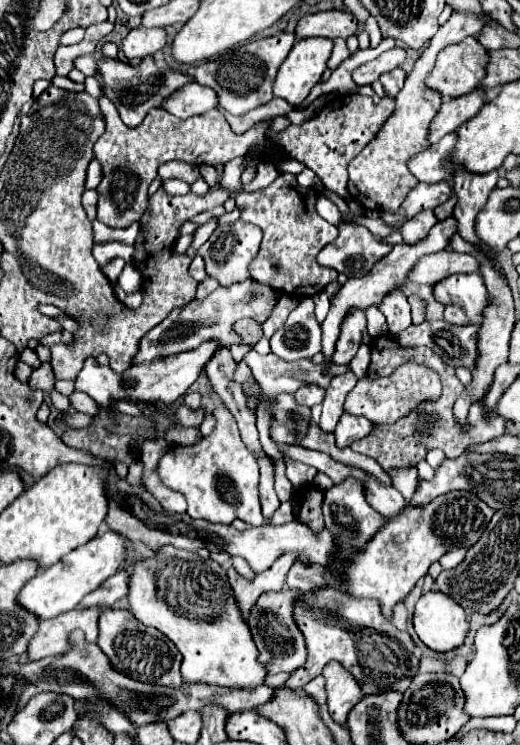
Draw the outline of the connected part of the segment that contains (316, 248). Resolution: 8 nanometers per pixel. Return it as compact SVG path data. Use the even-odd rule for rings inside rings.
M280 174L268 188L252 194L240 192L236 204L242 208L242 220L256 224L262 230L262 244L256 258L250 262L250 276L258 282L268 282L288 294L306 292L312 286L312 296L320 294L330 282L336 280L336 272L322 268L316 262L316 254L338 234L332 224L322 220L316 210L308 210L306 198L294 188L296 178L292 174Z

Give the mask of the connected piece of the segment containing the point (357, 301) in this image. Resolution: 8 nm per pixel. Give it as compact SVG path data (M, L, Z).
M446 218L444 222L438 222L432 230L430 230L430 236L414 246L408 246L408 244L396 244L392 248L392 252L388 256L384 256L382 260L378 260L374 264L374 268L366 274L366 276L360 276L360 278L350 278L346 284L340 286L340 290L336 292L336 296L332 298L332 306L330 306L330 312L326 316L326 320L322 322L322 354L326 358L326 362L330 362L332 354L334 354L334 344L338 340L338 334L340 334L340 324L344 320L344 316L352 310L352 308L358 308L358 310L364 310L368 306L378 306L382 302L382 298L386 296L386 292L390 292L392 288L398 288L404 280L406 280L406 272L410 272L410 268L416 264L418 258L422 256L428 256L428 254L434 254L434 252L440 252L448 246L448 238L454 234L454 218Z

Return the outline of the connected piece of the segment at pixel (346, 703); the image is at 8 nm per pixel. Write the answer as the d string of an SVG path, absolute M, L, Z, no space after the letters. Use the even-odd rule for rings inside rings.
M328 662L322 670L322 676L326 678L328 712L334 722L344 726L348 712L364 698L364 692L360 690L354 676L350 676L350 672L338 662Z

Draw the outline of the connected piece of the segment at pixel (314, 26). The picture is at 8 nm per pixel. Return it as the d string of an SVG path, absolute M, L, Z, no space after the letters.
M326 10L326 12L316 12L302 16L296 24L296 36L298 38L312 38L312 36L322 36L322 38L348 38L356 32L358 20L354 14L344 12L344 10Z

